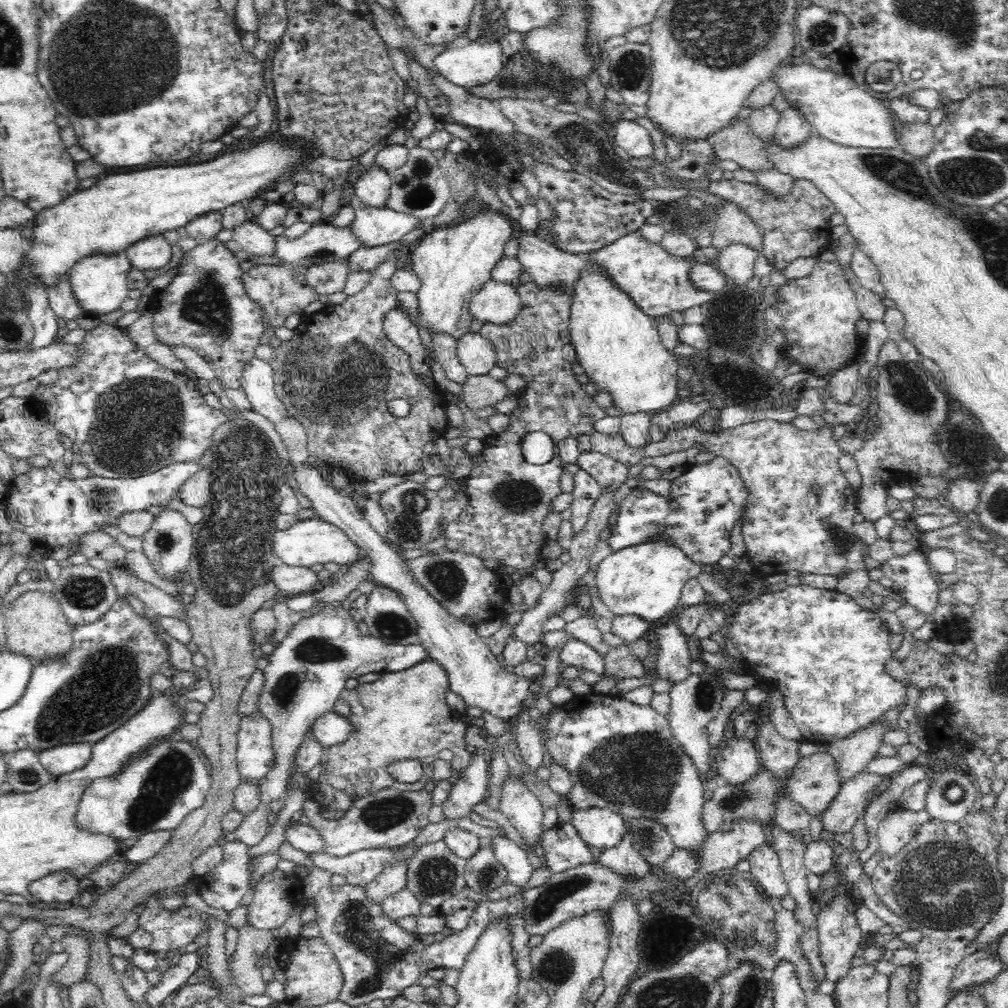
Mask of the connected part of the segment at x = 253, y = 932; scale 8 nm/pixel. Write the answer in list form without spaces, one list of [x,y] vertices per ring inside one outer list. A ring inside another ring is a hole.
[[[250,925],[239,930],[236,949],[228,966],[242,994],[248,996],[267,994],[267,983],[262,978],[262,968],[257,964],[272,941],[270,930],[258,930]]]

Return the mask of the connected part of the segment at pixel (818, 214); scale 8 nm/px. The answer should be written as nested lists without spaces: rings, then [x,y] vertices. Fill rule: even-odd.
[[[739,177],[731,180],[723,178],[718,181],[710,181],[707,192],[741,206],[742,210],[756,223],[762,234],[763,245],[760,254],[768,258],[772,270],[784,270],[785,266],[796,258],[818,256],[832,242],[829,220],[830,215],[836,212],[836,207],[808,179],[795,179],[790,194],[784,194],[784,196],[765,189],[758,182],[748,183]],[[768,192],[771,192],[773,197],[768,197]]]

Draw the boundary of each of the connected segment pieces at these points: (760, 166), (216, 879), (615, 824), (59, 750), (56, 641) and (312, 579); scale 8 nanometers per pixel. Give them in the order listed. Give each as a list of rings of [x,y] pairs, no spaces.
[[[747,119],[731,121],[707,141],[714,147],[719,160],[732,160],[739,168],[750,170],[772,170],[774,165],[768,159],[767,146],[748,126]]]
[[[235,840],[223,845],[222,861],[196,879],[196,888],[203,900],[218,910],[232,912],[249,889],[249,846]]]
[[[610,808],[572,810],[570,821],[586,844],[602,851],[616,846],[626,834],[622,815]]]
[[[88,742],[66,743],[41,750],[39,761],[56,778],[82,768],[90,760],[91,754],[92,744]]]
[[[28,590],[11,602],[3,615],[7,650],[30,658],[34,666],[40,664],[42,660],[62,658],[72,648],[73,629],[68,625],[68,618],[66,618],[59,601],[52,592]]]
[[[284,564],[272,568],[268,578],[274,582],[283,596],[291,597],[312,592],[312,586],[320,586],[317,574],[308,567],[287,566]]]

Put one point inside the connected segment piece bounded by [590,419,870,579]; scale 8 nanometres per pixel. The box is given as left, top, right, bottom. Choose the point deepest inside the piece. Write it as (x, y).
(786, 526)

